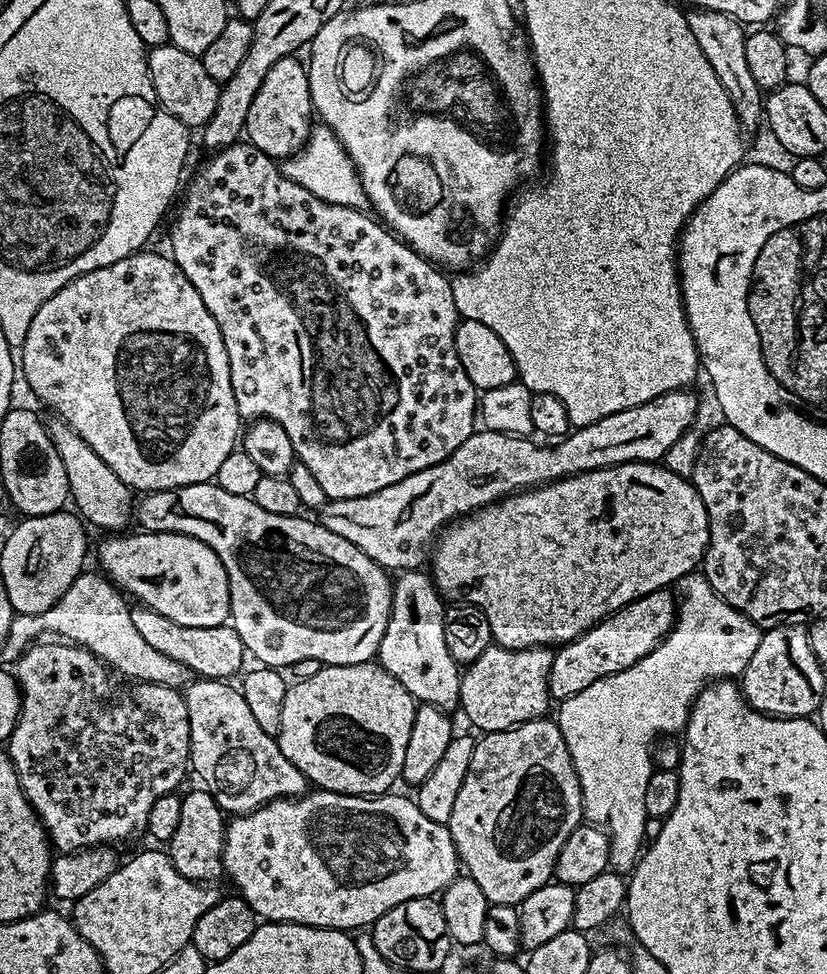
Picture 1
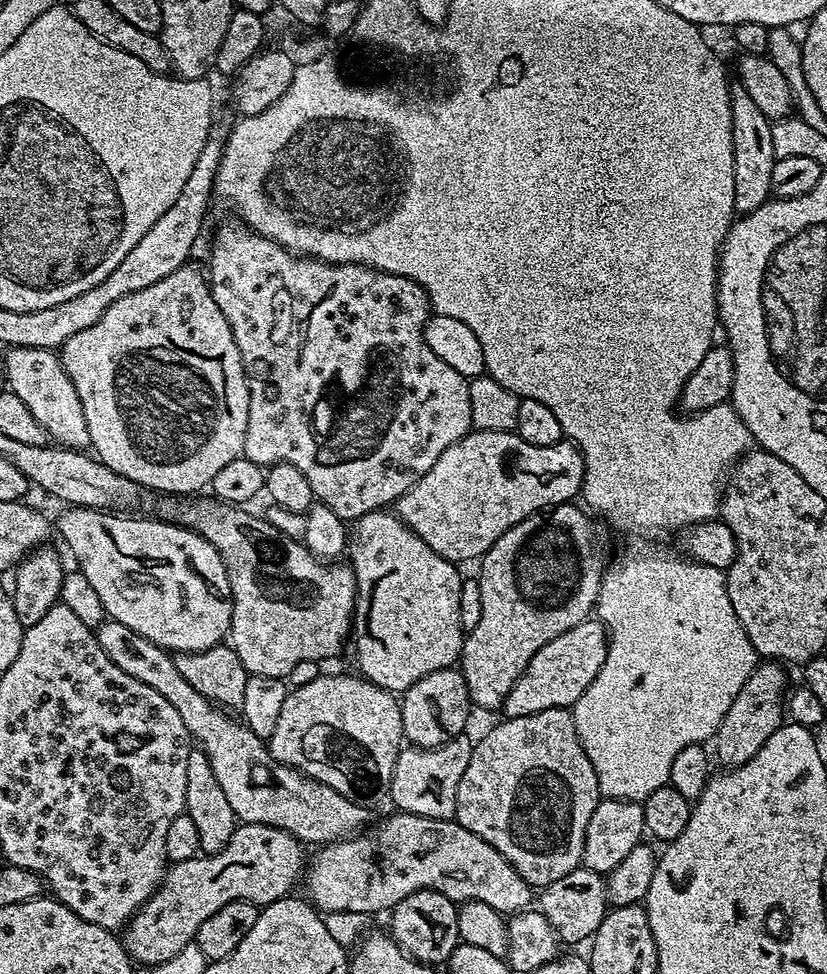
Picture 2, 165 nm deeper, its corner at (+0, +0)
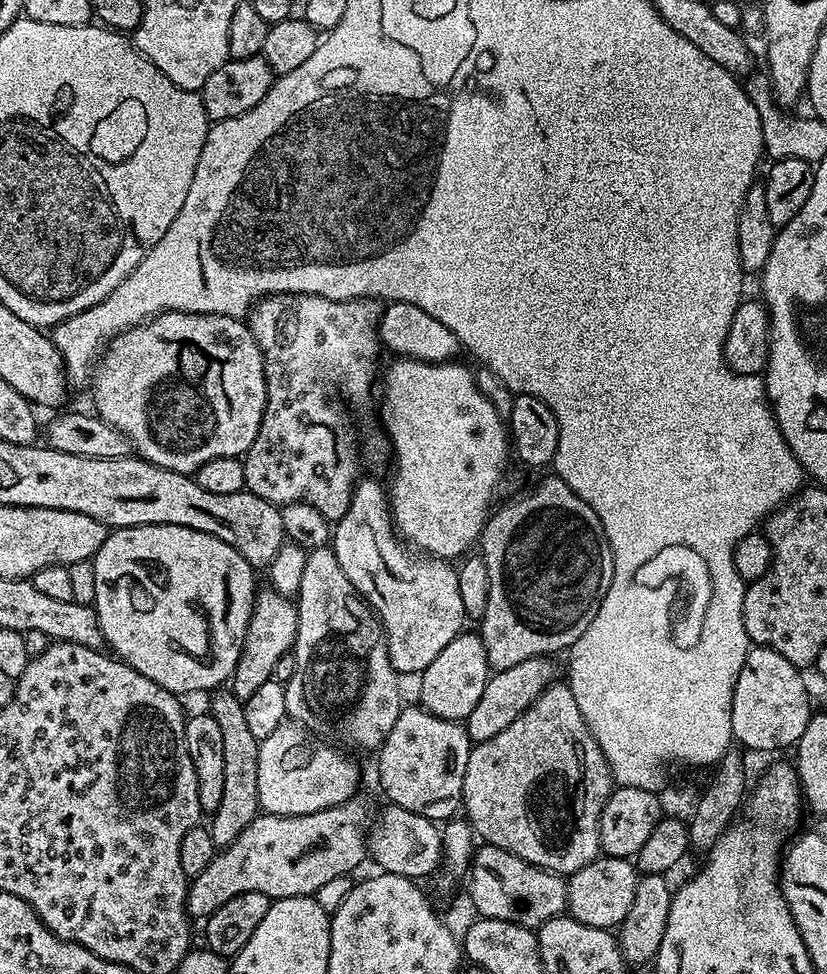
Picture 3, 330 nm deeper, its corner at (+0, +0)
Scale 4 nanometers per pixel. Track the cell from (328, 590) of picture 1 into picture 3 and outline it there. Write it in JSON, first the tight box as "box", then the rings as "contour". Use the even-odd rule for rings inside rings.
{"box":[230,590,298,701],"contour":[[[273,590],[257,591],[250,626],[245,628],[246,638],[242,646],[242,654],[238,658],[238,666],[230,681],[230,691],[240,701],[248,700],[250,694],[254,694],[258,686],[262,686],[262,682],[272,679],[272,671],[278,658],[282,658],[282,654],[293,651],[297,630],[298,614],[295,603],[289,597]]]}

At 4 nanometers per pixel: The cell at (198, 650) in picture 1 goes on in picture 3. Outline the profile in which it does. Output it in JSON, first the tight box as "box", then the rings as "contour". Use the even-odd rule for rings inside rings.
{"box":[210,690,261,849],"contour":[[[220,690],[212,698],[210,714],[222,730],[222,751],[225,759],[223,762],[222,802],[219,803],[218,810],[211,813],[210,827],[216,847],[221,849],[228,847],[230,842],[234,842],[234,838],[238,838],[238,834],[242,834],[242,830],[246,830],[246,826],[250,826],[252,819],[261,811],[258,802],[260,741],[254,738],[254,734],[250,734],[243,703],[234,693],[230,690]]]}

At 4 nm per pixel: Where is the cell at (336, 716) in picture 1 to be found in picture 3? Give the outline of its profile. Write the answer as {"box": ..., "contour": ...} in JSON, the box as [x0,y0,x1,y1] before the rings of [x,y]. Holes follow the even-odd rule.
{"box":[258,722,360,816],"contour":[[[285,722],[278,726],[278,730],[274,730],[274,734],[270,734],[270,738],[260,741],[260,749],[258,750],[258,802],[261,809],[269,816],[301,816],[302,814],[314,814],[318,810],[326,810],[327,808],[336,808],[340,804],[345,804],[347,800],[353,799],[357,795],[356,787],[360,784],[360,768],[351,760],[347,751],[341,750],[339,747],[333,746],[328,742],[320,742],[315,748],[311,744],[309,733],[301,728],[295,722]]]}

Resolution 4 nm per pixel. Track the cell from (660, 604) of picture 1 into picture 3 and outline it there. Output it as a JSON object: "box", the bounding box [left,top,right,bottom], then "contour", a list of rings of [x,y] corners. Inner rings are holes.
{"box":[466,656,557,744],"contour":[[[548,656],[526,658],[526,662],[518,662],[518,666],[510,666],[501,672],[493,671],[486,682],[486,690],[482,690],[482,698],[470,710],[466,727],[469,738],[476,744],[494,738],[494,734],[502,734],[518,714],[522,714],[537,700],[557,679],[555,659]]]}

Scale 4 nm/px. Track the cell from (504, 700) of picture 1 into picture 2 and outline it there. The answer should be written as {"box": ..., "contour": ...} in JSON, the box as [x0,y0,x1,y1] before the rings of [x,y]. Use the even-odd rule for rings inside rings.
{"box":[458,503,606,709],"contour":[[[579,503],[556,504],[506,530],[479,561],[482,615],[478,617],[478,626],[466,633],[458,661],[460,673],[466,678],[466,690],[470,690],[470,698],[477,709],[499,709],[506,694],[514,690],[514,682],[518,682],[522,670],[526,670],[530,658],[534,658],[546,642],[554,642],[558,634],[566,634],[566,630],[593,615],[606,564],[600,561],[600,552],[596,549],[591,518]]]}

